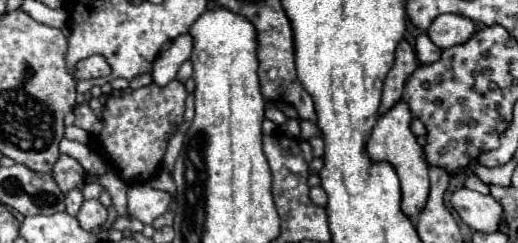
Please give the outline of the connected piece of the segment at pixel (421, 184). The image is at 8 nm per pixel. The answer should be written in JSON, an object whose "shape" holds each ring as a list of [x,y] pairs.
{"shape":[[[400,101],[386,115],[378,117],[366,149],[368,149],[368,155],[372,157],[372,161],[388,161],[396,169],[396,173],[400,177],[400,187],[402,187],[402,209],[404,209],[404,213],[408,213],[408,217],[416,219],[426,205],[430,181],[428,181],[428,163],[422,153],[422,147],[416,143],[416,137],[410,131],[410,119],[412,119],[412,113],[410,113],[408,105]]]}

